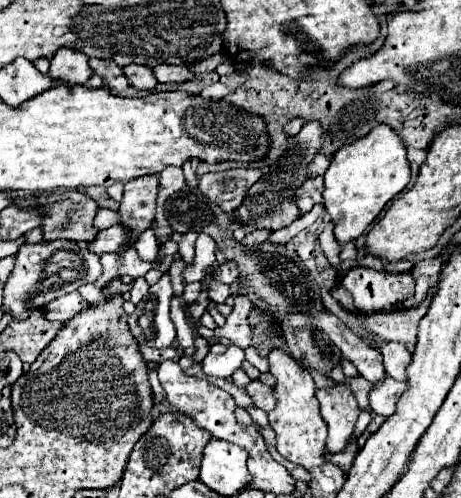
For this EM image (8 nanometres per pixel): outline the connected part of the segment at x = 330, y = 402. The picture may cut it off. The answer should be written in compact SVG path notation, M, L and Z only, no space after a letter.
M337 382L331 388L319 388L317 400L321 404L323 420L329 426L327 450L339 452L349 444L357 416L361 412L355 396L351 394L351 386L347 386L347 382Z

